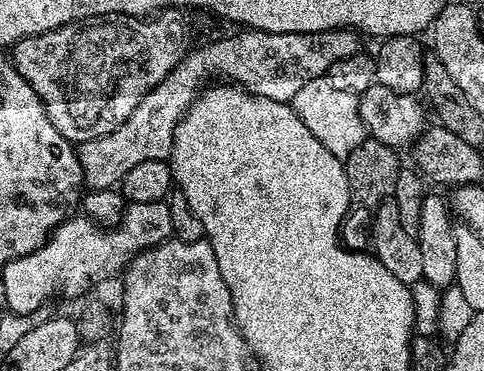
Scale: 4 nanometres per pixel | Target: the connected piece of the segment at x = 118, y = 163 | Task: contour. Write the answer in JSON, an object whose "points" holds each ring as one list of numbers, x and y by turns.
{"points":[[243,28,238,32,240,34,219,38,216,42,201,47,200,50,198,48,188,50,187,55,177,64,177,68,173,68,173,72,169,72,169,76,165,76,165,80,161,80,161,84,153,87,141,100,141,104,137,104,137,108,133,108,133,116,129,116,129,120,125,120,125,124,121,124,121,128,117,128,100,138,78,143,77,153,87,190,109,190,118,187,124,176,132,168,137,168,137,164,145,164,145,160,167,162,171,157,173,136,177,124,182,120,184,112,193,105,195,99,199,97,201,91,212,79,242,86,244,90,254,94,256,98,268,98,269,100,290,103,297,96,297,92,301,92,301,88,305,88,305,84,309,84,309,80,324,77,327,69,333,64,337,64,337,60,346,60,347,57,360,53,361,50,361,46,359,46,360,35,353,30,270,34,264,30]]}

